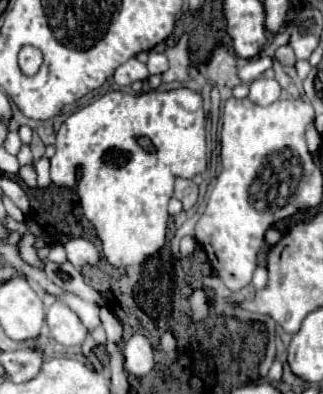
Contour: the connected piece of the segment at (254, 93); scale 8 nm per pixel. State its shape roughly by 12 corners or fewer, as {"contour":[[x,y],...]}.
{"contour":[[258,77],[250,83],[248,99],[270,105],[280,97],[276,79]]}

